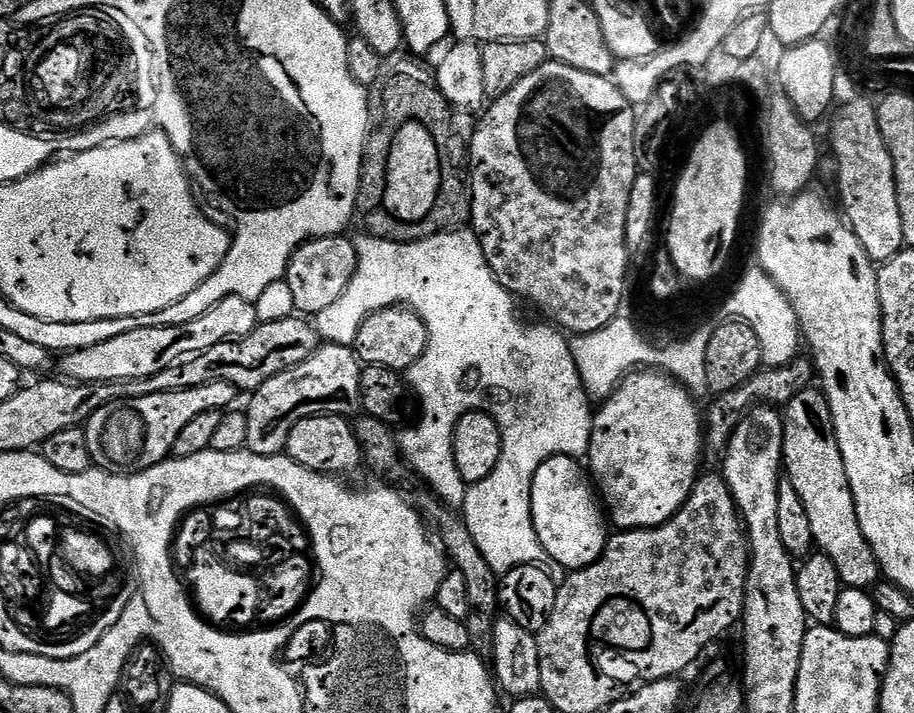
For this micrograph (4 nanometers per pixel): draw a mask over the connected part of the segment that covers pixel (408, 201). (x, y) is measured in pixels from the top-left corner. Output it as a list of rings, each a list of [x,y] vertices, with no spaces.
[[[409,122],[403,124],[388,151],[388,173],[382,208],[396,219],[419,223],[434,209],[440,190],[441,162],[436,139],[426,126]]]

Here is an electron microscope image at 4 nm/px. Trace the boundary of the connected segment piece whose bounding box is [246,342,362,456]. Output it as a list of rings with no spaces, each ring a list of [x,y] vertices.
[[[328,342],[317,348],[315,354],[306,358],[298,366],[278,374],[267,380],[261,388],[251,393],[252,400],[246,405],[248,421],[250,422],[250,434],[246,445],[247,451],[259,456],[278,456],[284,452],[286,442],[290,438],[290,430],[302,422],[302,418],[314,418],[315,416],[342,416],[352,418],[361,411],[360,407],[360,374],[362,365],[351,347],[343,348],[340,342]]]

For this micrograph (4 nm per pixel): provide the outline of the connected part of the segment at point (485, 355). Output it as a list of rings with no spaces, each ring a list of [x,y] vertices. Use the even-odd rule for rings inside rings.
[[[442,231],[426,240],[409,244],[383,241],[382,238],[367,234],[361,236],[361,240],[358,240],[360,261],[354,278],[346,294],[334,302],[331,310],[320,312],[314,318],[316,333],[322,338],[339,337],[336,335],[340,332],[340,320],[344,324],[350,323],[352,312],[371,314],[384,308],[403,306],[412,309],[418,318],[422,318],[428,345],[422,358],[418,358],[418,362],[414,362],[414,366],[406,373],[415,399],[416,396],[420,399],[421,420],[417,422],[416,428],[405,427],[405,432],[399,433],[399,448],[403,459],[445,505],[456,510],[464,500],[463,522],[492,572],[503,574],[523,564],[537,564],[546,570],[550,582],[557,586],[563,584],[565,568],[554,562],[550,554],[546,554],[534,530],[532,483],[538,466],[542,466],[542,462],[551,456],[584,458],[588,455],[594,408],[593,405],[588,405],[590,397],[580,381],[578,366],[574,366],[571,343],[566,339],[565,333],[555,327],[535,328],[532,324],[520,321],[520,316],[516,313],[517,301],[488,269],[486,254],[475,232]],[[468,412],[488,412],[494,422],[498,422],[502,434],[502,454],[498,458],[498,466],[494,466],[494,474],[471,485],[464,496],[466,485],[454,462],[454,430]]]

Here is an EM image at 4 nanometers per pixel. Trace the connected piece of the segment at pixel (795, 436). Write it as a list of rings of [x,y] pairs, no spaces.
[[[808,387],[786,405],[784,418],[784,463],[786,479],[798,490],[798,498],[806,506],[810,518],[810,530],[814,530],[815,547],[838,570],[840,582],[846,588],[871,589],[881,579],[882,573],[876,563],[876,555],[868,539],[862,534],[856,503],[846,478],[846,466],[838,450],[834,422],[828,400],[823,391]]]

